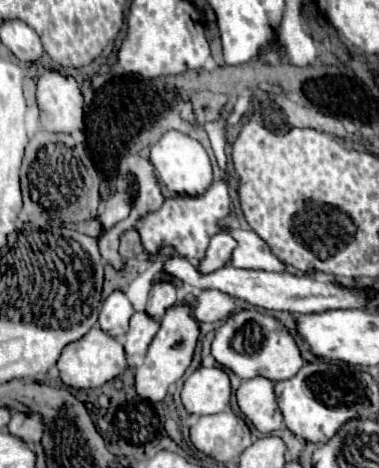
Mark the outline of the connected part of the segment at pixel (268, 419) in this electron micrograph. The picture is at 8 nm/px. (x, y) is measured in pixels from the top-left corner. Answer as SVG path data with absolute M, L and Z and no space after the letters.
M265 377L247 379L237 389L237 403L249 421L261 433L273 433L283 427L283 415L273 395L275 383Z

